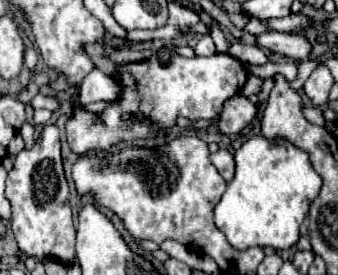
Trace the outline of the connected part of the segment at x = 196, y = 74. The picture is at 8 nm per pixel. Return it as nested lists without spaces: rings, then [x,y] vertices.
[[[165,44],[161,50],[171,52],[171,60],[163,64],[159,50],[139,62],[117,64],[111,78],[121,82],[117,98],[103,112],[89,112],[79,104],[79,92],[73,96],[77,106],[69,116],[65,130],[69,148],[83,156],[89,150],[109,150],[113,144],[133,138],[165,138],[167,130],[175,126],[179,116],[187,118],[215,118],[227,98],[241,92],[247,82],[247,70],[243,62],[229,54],[213,54],[209,58],[183,58],[175,52],[173,44]]]

